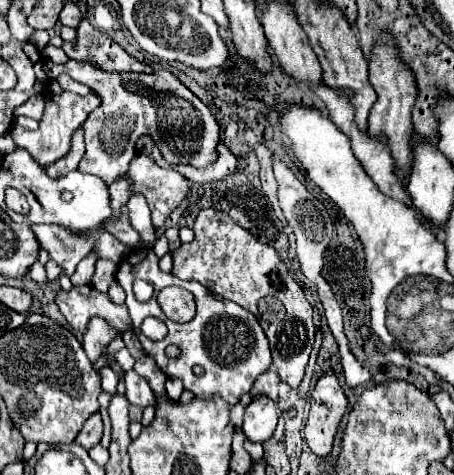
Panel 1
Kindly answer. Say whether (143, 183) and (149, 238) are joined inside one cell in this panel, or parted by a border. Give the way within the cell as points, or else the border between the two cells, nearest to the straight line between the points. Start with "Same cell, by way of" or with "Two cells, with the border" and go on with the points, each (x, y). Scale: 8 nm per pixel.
Two cells, with the border (134, 193), (142, 194), (146, 198), (147, 204), (149, 205), (151, 211), (153, 226), (157, 230)

